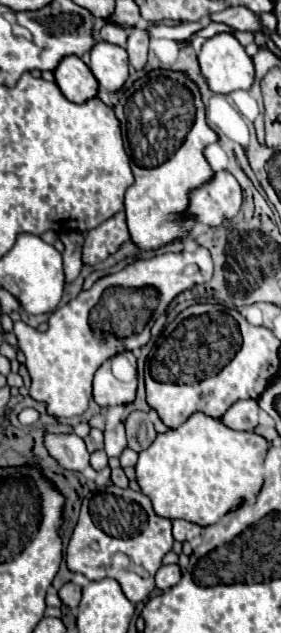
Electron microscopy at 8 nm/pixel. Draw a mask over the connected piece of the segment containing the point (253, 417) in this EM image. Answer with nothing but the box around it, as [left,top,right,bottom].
[221,401,259,433]

